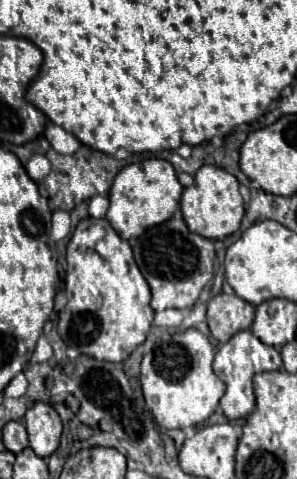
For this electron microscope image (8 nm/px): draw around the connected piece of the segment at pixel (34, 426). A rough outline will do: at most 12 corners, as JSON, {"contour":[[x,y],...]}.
{"contour":[[48,403],[24,415],[38,457],[58,449],[62,421]]}

